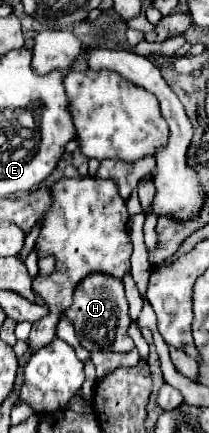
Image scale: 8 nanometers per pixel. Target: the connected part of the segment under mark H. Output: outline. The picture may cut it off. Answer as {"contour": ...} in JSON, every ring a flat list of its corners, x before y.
{"contour":[[91,272,89,276,85,276,75,286,73,304,67,308,67,316,75,324,75,332,77,332,81,346,89,352,97,352,97,350,127,352,133,348,133,340,127,334,127,328,131,324,129,302,125,298,123,282,113,278,111,274]]}

